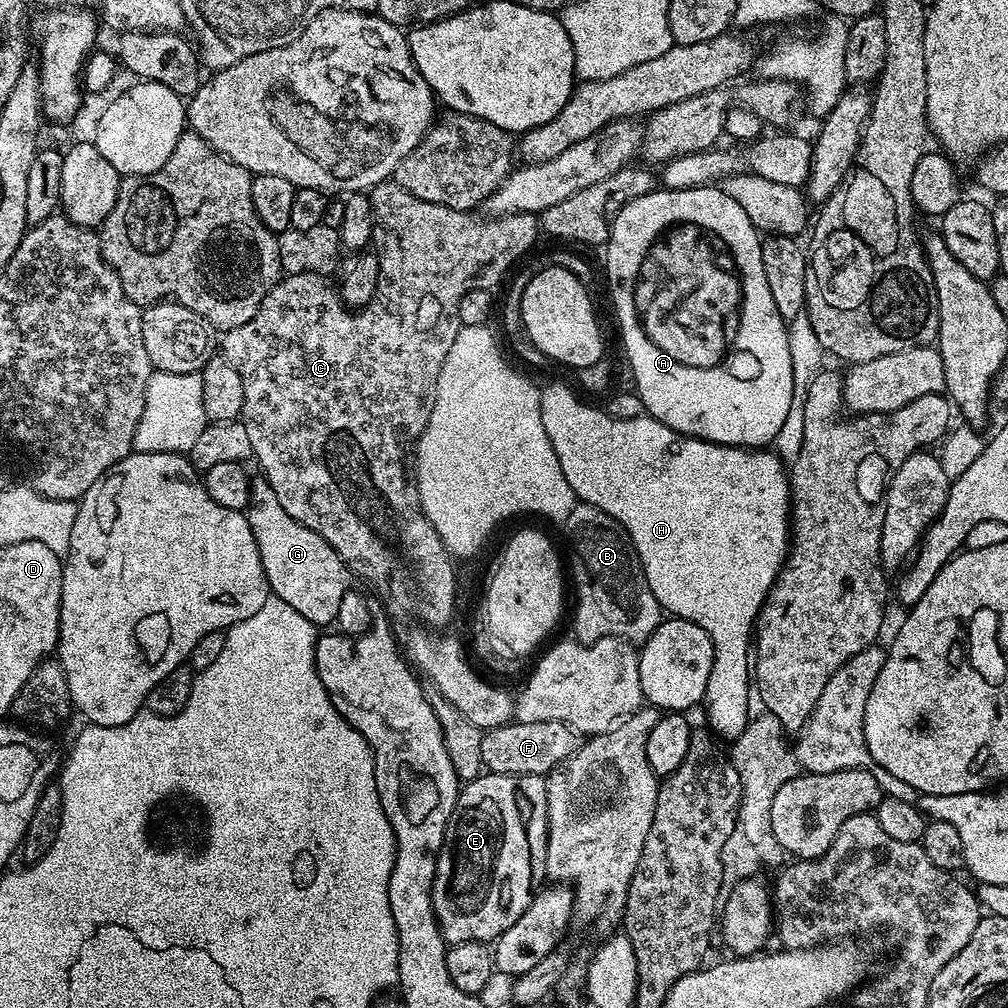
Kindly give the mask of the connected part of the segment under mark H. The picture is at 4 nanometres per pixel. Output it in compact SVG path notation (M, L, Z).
M548 384L540 388L540 409L542 426L546 426L546 438L550 438L550 446L554 446L554 454L558 454L558 466L562 466L562 474L566 474L566 482L570 482L576 497L585 504L598 506L598 510L610 514L610 518L614 518L628 531L646 582L650 590L654 590L654 598L658 598L661 609L675 619L702 626L702 630L710 634L710 642L714 646L714 666L710 666L710 679L706 682L702 708L705 708L704 716L708 719L707 727L717 737L725 736L725 741L728 742L735 740L742 734L742 730L746 730L750 719L748 703L751 702L752 696L754 700L754 684L750 679L750 649L754 644L756 618L769 590L774 586L776 576L784 566L790 547L790 489L785 461L772 450L735 448L725 444L712 444L709 440L699 440L693 436L684 436L647 414L638 418L614 418L603 407L595 408L592 404L583 404L564 384Z

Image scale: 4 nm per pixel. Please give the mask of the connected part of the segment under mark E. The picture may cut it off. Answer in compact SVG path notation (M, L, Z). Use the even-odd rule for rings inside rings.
M497 772L481 774L460 789L460 797L448 819L444 844L436 859L436 873L432 883L432 909L445 945L458 942L495 942L531 904L532 844L528 841L528 824L524 812L543 813L548 807L544 776L507 776Z

